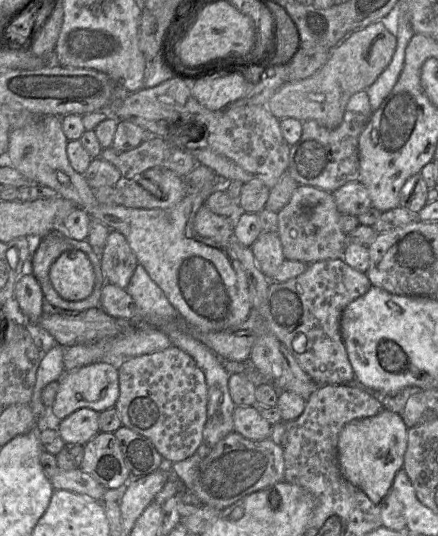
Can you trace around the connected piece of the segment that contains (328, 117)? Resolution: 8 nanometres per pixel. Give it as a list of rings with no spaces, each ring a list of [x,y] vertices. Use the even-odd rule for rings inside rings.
[[[376,21],[350,33],[331,50],[324,66],[314,75],[288,81],[267,102],[269,111],[279,120],[295,118],[301,122],[314,120],[320,125],[337,128],[344,117],[349,99],[357,92],[366,90],[390,64],[397,46],[397,38],[382,23]]]

